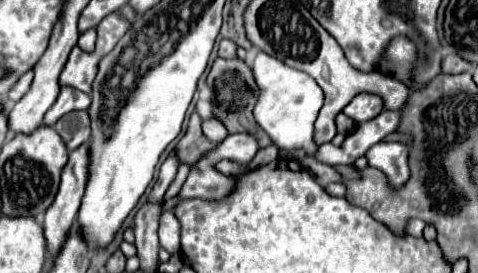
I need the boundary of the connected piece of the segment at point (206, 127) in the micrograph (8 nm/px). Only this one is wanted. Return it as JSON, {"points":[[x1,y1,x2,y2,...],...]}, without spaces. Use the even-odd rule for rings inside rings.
{"points":[[218,119,202,121,202,131,210,141,222,141,228,135,226,127,222,127,222,123,218,123]]}

